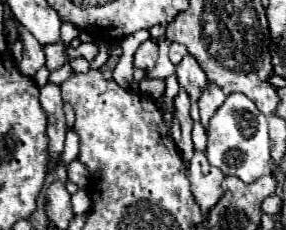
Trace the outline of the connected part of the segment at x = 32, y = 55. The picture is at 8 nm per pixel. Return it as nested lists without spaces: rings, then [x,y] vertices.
[[[17,24],[17,30],[23,42],[23,60],[19,62],[19,70],[21,74],[33,78],[33,74],[41,66],[45,66],[45,52],[43,52],[43,46],[33,38],[33,34],[29,34],[29,30],[25,30],[21,24]]]

